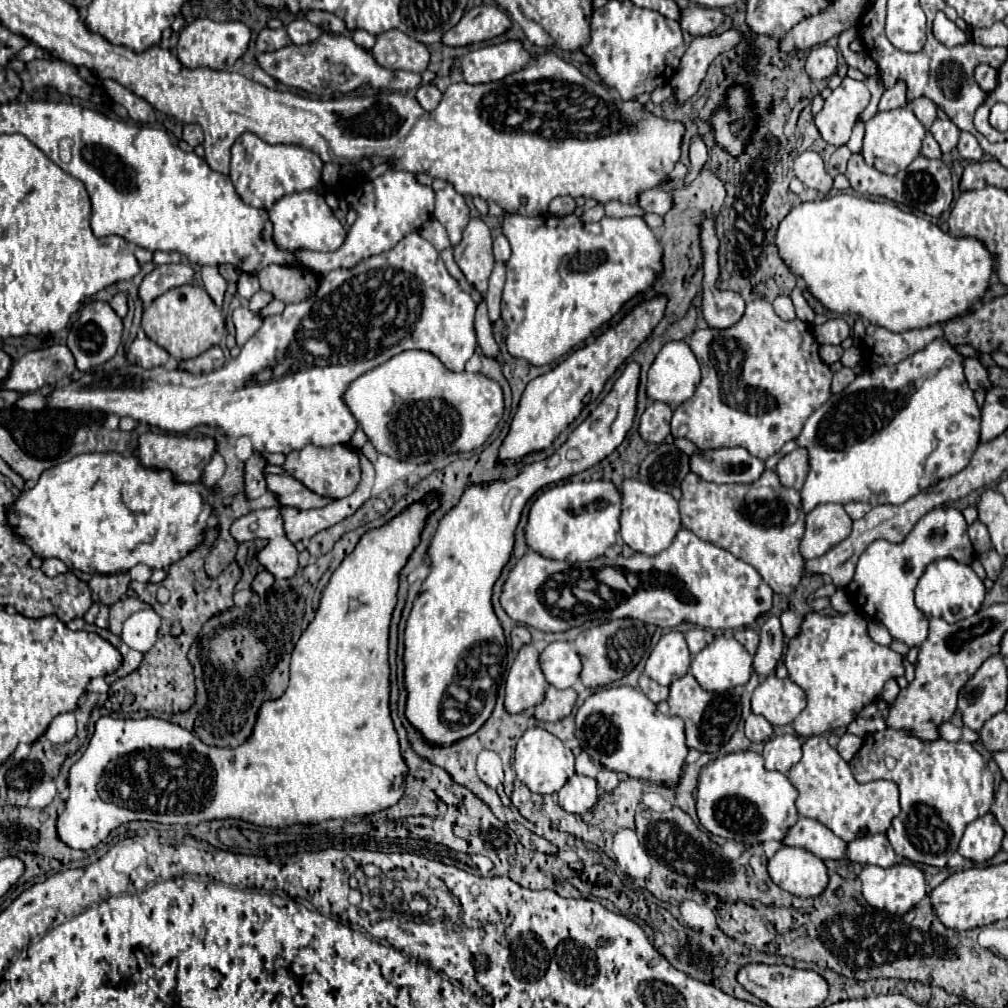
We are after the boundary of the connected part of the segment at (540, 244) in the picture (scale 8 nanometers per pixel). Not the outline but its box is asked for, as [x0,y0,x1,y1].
[501,213,663,365]

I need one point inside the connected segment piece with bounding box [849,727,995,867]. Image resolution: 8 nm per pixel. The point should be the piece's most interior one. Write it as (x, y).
(943, 786)

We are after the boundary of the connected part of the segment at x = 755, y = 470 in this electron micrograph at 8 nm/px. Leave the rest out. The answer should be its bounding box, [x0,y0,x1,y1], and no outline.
[689,447,765,483]

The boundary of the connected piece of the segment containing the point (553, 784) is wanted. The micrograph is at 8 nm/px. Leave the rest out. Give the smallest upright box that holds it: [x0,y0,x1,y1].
[513,727,575,793]

